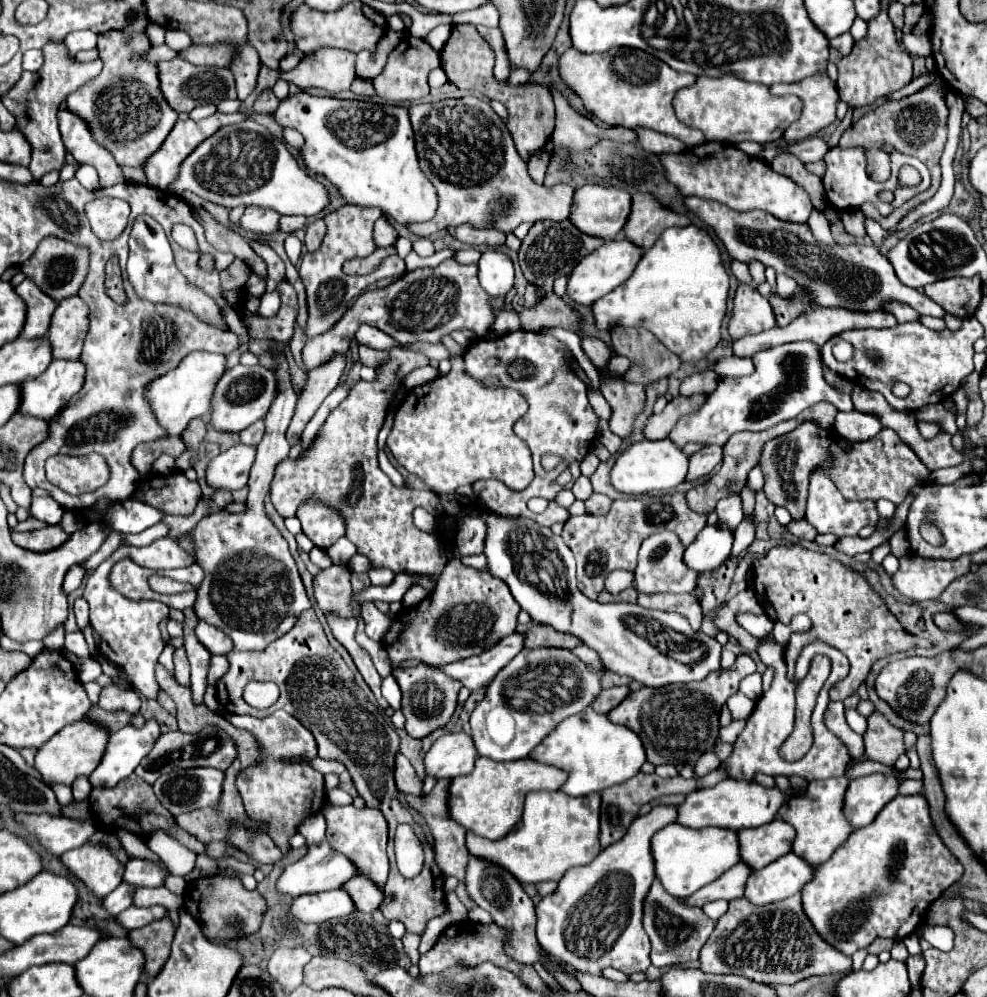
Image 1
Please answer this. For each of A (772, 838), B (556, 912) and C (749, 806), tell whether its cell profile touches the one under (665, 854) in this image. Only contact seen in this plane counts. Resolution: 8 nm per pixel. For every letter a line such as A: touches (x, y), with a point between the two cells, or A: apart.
A: touches (738, 846)
B: touches (650, 847)
C: touches (705, 826)

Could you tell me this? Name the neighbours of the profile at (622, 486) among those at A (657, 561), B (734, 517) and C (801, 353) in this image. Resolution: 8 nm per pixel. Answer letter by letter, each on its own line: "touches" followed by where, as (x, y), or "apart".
A: apart
B: apart
C: touches (673, 442)

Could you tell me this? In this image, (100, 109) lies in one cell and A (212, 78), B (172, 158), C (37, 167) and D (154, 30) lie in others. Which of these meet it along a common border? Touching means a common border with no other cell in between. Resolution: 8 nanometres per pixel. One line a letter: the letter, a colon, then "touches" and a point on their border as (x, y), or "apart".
A: touches (162, 93)
B: touches (161, 146)
C: touches (90, 79)
D: touches (147, 38)

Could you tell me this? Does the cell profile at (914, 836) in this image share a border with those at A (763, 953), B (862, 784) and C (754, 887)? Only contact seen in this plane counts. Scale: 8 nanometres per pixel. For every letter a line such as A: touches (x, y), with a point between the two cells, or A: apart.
A: touches (817, 932)
B: touches (876, 813)
C: touches (808, 881)

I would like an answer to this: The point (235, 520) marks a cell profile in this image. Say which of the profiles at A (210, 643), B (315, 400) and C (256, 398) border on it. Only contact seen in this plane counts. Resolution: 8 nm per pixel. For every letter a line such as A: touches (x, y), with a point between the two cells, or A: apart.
A: touches (220, 630)
B: touches (289, 422)
C: touches (275, 392)

